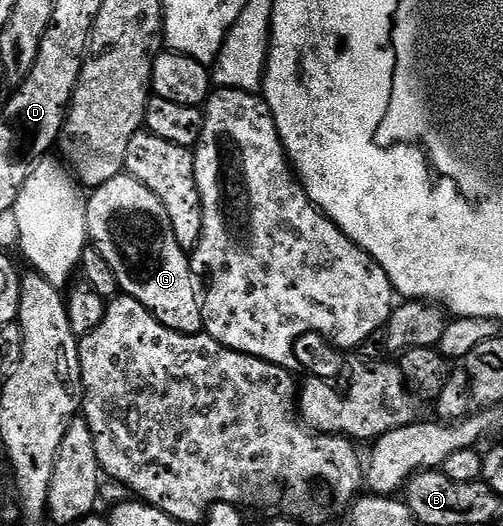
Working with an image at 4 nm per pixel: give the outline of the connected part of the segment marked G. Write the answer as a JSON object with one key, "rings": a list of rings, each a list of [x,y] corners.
{"rings":[[[127,172],[119,174],[118,176],[114,176],[114,180],[106,180],[106,184],[102,184],[101,186],[95,187],[87,195],[87,204],[88,204],[88,215],[86,216],[86,224],[88,225],[88,239],[87,241],[90,243],[91,249],[96,250],[101,256],[102,260],[106,260],[106,264],[110,264],[110,272],[114,272],[114,276],[116,277],[116,285],[119,287],[123,293],[128,294],[133,298],[134,300],[138,300],[139,302],[144,305],[144,307],[155,316],[158,321],[160,321],[162,324],[166,324],[166,328],[170,328],[171,330],[177,330],[178,332],[182,332],[183,334],[199,334],[204,329],[204,321],[202,320],[202,312],[200,311],[200,307],[202,305],[201,299],[198,297],[198,290],[196,294],[196,286],[194,283],[192,283],[192,270],[194,271],[193,263],[190,261],[189,255],[183,250],[183,248],[180,247],[178,244],[178,240],[174,236],[174,232],[172,231],[172,221],[170,220],[170,216],[166,212],[166,208],[162,204],[162,200],[158,200],[158,196],[154,196],[154,192],[150,192],[150,188],[146,188],[146,184],[142,184],[138,181],[134,175],[129,174]]]}

